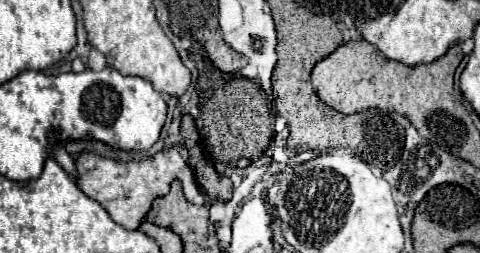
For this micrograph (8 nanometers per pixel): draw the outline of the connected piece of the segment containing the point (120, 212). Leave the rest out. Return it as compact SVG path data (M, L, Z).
M174 147L156 153L146 161L132 161L132 163L82 153L76 159L76 167L78 167L78 187L90 199L98 201L110 213L110 217L126 229L138 229L148 213L148 209L144 207L148 207L156 197L166 195L170 191L170 183L174 179L180 179L182 173L190 169L186 161L180 157L178 149Z

